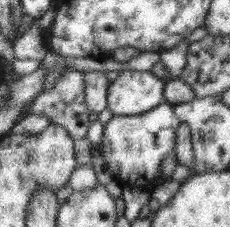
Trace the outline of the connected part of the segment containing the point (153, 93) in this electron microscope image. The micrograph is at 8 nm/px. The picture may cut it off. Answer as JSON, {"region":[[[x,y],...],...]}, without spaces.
{"region":[[[123,70],[112,75],[107,108],[118,116],[153,111],[165,101],[164,90],[164,82],[150,71]]]}

